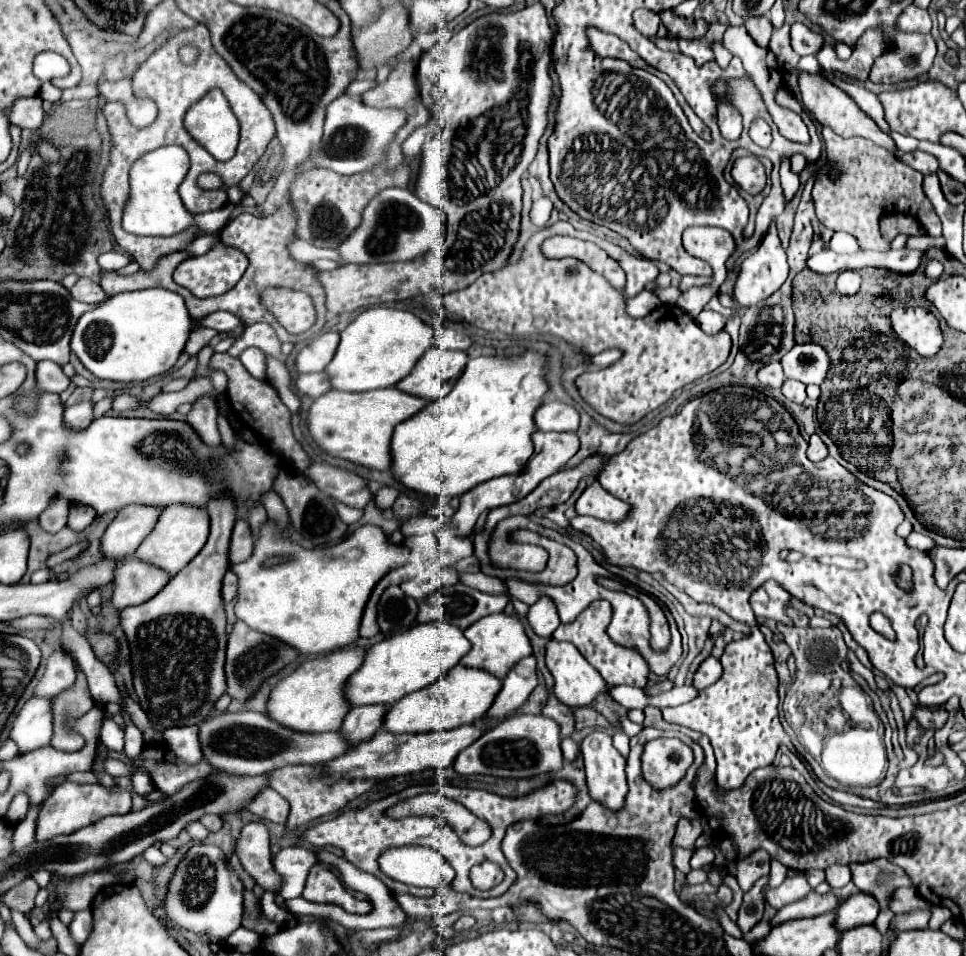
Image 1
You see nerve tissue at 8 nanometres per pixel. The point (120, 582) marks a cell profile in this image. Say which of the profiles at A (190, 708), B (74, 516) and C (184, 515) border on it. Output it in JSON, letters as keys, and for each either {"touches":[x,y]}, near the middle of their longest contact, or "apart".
{"A":{"touches":[148,598]},"B":"apart","C":{"touches":[153,565]}}

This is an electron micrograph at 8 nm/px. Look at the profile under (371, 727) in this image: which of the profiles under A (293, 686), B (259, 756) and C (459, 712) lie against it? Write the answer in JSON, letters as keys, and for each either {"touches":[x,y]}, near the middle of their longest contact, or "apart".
{"A":{"touches":[343,718]},"B":{"touches":[344,738]},"C":{"touches":[383,718]}}

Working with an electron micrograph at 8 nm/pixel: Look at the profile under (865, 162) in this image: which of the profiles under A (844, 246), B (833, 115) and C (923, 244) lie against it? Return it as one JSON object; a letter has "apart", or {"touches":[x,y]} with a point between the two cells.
{"A":{"touches":[853,236]},"B":{"touches":[859,136]},"C":{"touches":[933,237]}}

